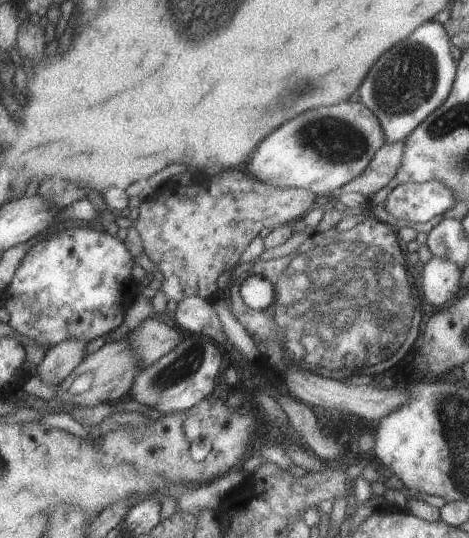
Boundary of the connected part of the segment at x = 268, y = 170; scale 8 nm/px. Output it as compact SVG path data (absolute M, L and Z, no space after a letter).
M340 101L334 106L322 106L316 110L306 110L296 118L284 122L276 130L272 130L264 140L260 140L260 148L256 144L254 152L239 169L248 173L262 184L279 189L301 188L309 190L316 196L329 195L334 188L357 177L370 162L372 155L385 143L382 129L377 118L359 102Z

